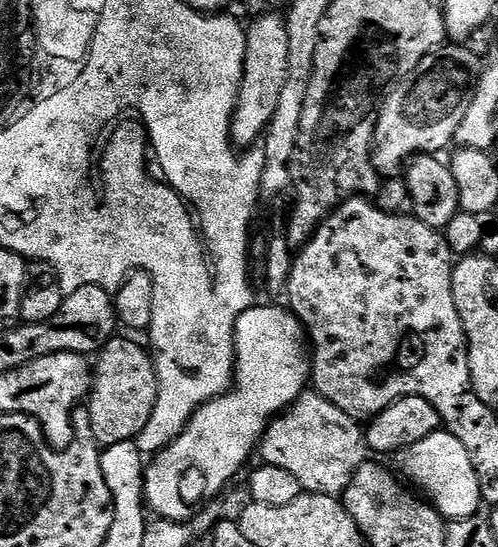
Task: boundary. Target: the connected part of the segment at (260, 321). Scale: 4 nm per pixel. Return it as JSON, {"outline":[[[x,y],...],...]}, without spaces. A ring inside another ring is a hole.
{"outline":[[[255,304],[247,312],[240,314],[235,328],[234,386],[225,394],[205,402],[193,414],[192,420],[174,440],[173,445],[158,451],[148,463],[145,470],[145,504],[152,513],[154,510],[157,518],[170,518],[172,522],[196,519],[202,507],[214,501],[252,452],[254,455],[260,438],[272,419],[306,391],[312,377],[308,335],[292,310],[281,306]]]}

